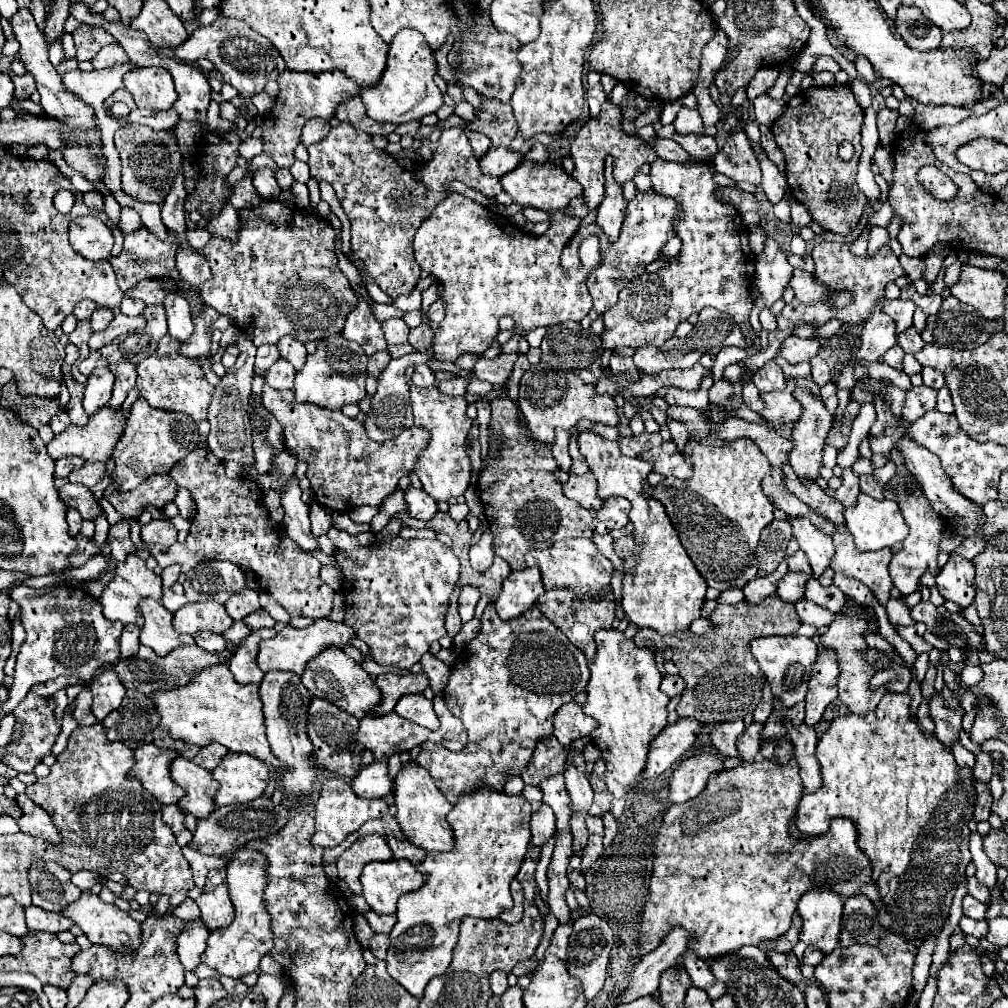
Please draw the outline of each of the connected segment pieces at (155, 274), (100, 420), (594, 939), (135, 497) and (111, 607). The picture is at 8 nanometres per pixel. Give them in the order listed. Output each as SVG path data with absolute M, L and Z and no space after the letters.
M141 227L137 231L133 231L124 236L123 250L121 255L111 257L111 265L113 271L117 273L117 283L123 291L131 289L137 285L139 279L163 279L163 277L173 277L179 285L179 277L177 277L177 269L175 269L175 251L177 251L177 239L173 235L169 235L167 241L159 241L149 229Z
M101 407L101 411L97 411L97 415L89 417L89 423L85 427L77 427L77 425L69 425L63 433L55 435L53 441L47 445L47 451L54 460L64 457L81 457L85 461L107 461L113 453L113 447L117 445L121 433L125 429L125 415L123 411L111 411L109 407Z
M589 913L589 915L583 915L577 921L573 921L573 931L569 935L569 949L567 949L567 969L569 969L569 975L573 975L581 981L583 993L587 999L593 999L603 987L603 981L607 975L607 965L609 965L609 953L611 953L613 945L615 945L613 929L603 917Z
M149 475L145 483L141 483L133 491L117 491L107 489L105 499L125 518L137 518L149 505L153 509L161 509L163 505L175 501L177 491L173 479L167 475Z
M129 555L125 563L117 563L115 569L115 579L103 589L103 595L99 599L101 607L103 607L103 615L109 621L121 621L121 623L135 623L139 627L143 627L143 619L141 619L141 611L139 611L139 601L151 597L151 599L161 599L161 577L155 575L153 571L147 569L145 561L139 559L137 555Z

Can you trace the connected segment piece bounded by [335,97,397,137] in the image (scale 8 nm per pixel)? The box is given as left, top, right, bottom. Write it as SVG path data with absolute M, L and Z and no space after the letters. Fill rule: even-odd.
M353 97L349 99L349 103L341 103L341 107L337 107L335 111L335 117L339 121L345 121L345 123L351 123L353 127L369 133L369 135L391 135L397 125L391 125L391 123L377 123L375 119L371 119L363 107L363 103L359 101L359 97Z

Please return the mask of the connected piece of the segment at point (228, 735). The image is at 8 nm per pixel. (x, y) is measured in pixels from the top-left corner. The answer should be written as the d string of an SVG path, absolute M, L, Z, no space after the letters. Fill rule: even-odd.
M229 659L225 663L217 663L213 667L207 667L205 671L199 671L185 687L173 687L169 691L157 691L157 695L151 695L153 705L157 707L159 727L167 729L169 737L175 741L195 743L199 747L211 741L219 741L235 753L255 755L267 765L281 769L281 763L271 753L265 737L259 687L253 683L235 683L227 665Z

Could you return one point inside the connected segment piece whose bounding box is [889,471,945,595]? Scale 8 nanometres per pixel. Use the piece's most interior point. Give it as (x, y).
(919, 552)

